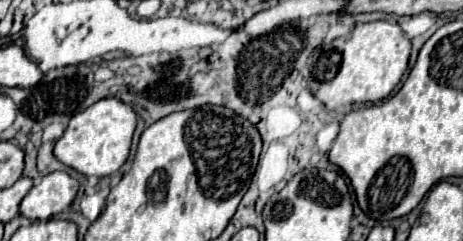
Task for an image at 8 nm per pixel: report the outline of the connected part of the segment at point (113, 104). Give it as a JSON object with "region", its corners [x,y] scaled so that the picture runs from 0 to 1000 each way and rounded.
{"region":[[[220,407],[181,465],[151,490],[147,531],[117,606],[117,647],[181,730],[233,730],[251,714],[281,639],[285,556],[294,531],[289,456],[255,407]]]}

